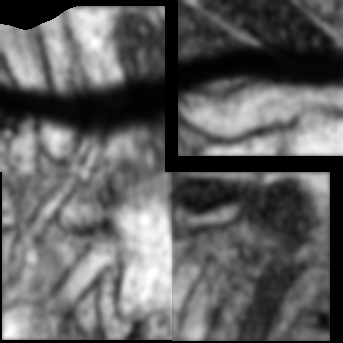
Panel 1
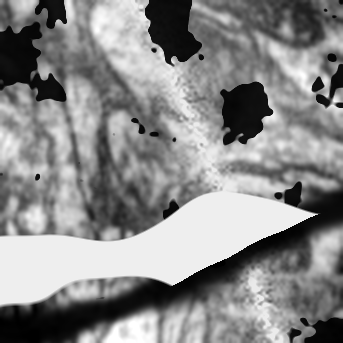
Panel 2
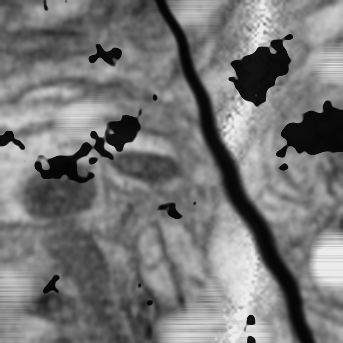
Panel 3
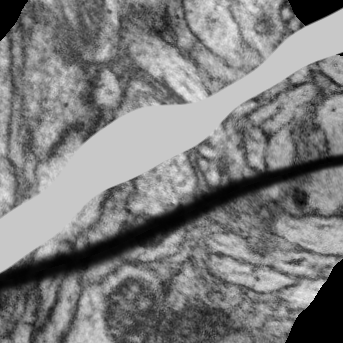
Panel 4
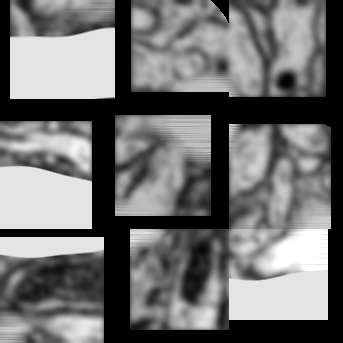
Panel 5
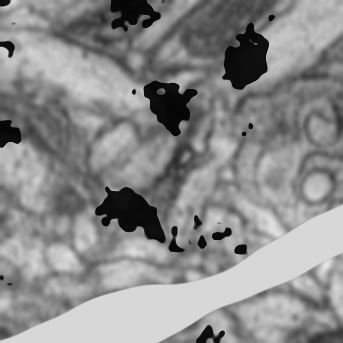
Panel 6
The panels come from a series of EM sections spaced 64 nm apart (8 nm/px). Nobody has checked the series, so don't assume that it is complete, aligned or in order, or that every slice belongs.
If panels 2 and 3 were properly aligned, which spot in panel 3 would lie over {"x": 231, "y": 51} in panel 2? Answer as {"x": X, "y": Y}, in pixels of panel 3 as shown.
{"x": 127, "y": 0}

